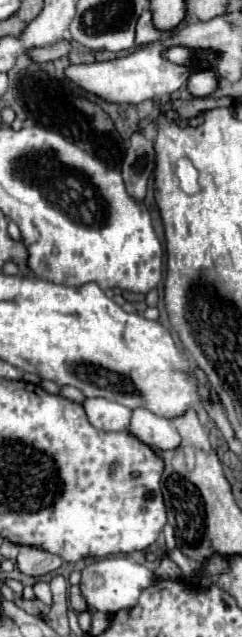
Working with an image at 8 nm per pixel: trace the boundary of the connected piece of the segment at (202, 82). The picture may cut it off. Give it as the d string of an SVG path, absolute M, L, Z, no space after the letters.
M200 71L194 73L188 81L188 91L196 97L208 97L216 89L216 75L214 71Z

